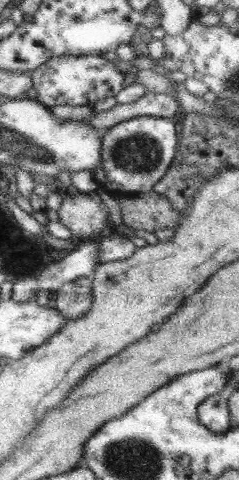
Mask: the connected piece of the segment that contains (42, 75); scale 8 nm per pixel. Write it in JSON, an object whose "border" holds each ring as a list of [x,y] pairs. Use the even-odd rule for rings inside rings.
{"border":[[[63,55],[51,57],[32,72],[32,87],[37,93],[36,100],[51,108],[62,104],[71,106],[94,106],[99,100],[116,96],[122,89],[125,74],[111,61],[111,55]]]}

